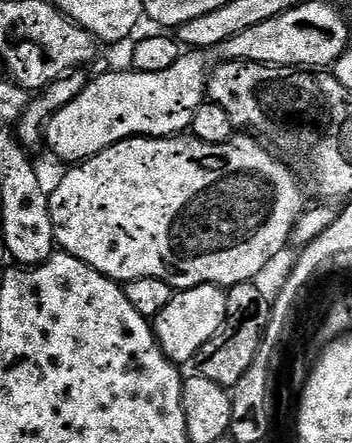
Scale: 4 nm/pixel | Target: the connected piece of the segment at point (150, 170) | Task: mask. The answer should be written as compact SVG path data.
M172 136L170 138L125 138L123 141L105 148L99 154L85 162L72 165L71 170L49 194L51 203L51 219L55 229L55 241L58 249L64 254L71 254L77 260L89 264L106 278L114 282L126 284L142 278L165 280L176 291L197 288L201 284L230 288L242 282L252 281L277 252L288 249L293 228L299 222L304 210L308 209L309 201L303 195L295 174L283 162L278 162L263 146L258 146L251 136L236 136L229 142L221 144L205 144L194 136Z

